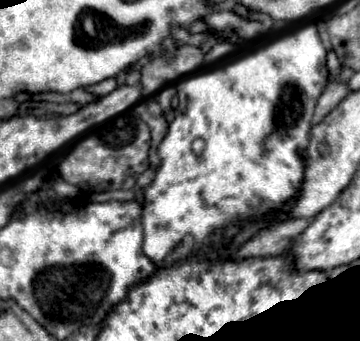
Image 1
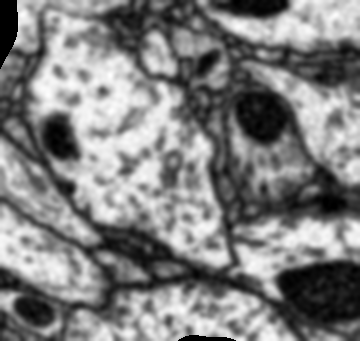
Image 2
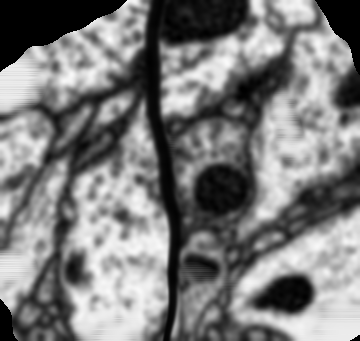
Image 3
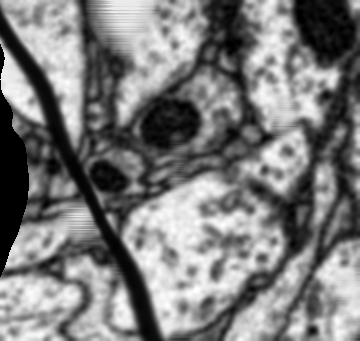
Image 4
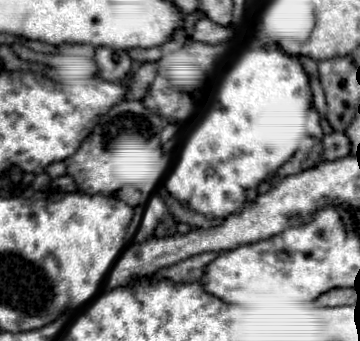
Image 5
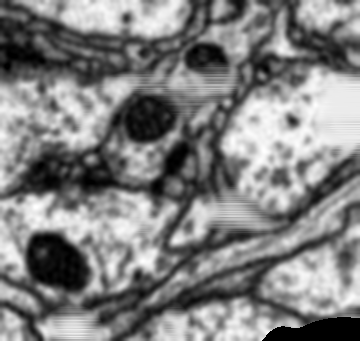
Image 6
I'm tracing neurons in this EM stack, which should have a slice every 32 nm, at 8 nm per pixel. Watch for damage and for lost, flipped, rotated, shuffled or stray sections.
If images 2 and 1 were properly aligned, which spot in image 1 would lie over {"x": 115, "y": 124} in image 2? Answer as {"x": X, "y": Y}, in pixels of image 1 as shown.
{"x": 241, "y": 86}

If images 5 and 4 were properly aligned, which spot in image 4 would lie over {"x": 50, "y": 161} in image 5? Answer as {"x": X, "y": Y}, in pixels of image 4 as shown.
{"x": 199, "y": 46}

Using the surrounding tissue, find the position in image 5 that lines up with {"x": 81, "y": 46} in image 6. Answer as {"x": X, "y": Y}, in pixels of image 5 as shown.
{"x": 46, "y": 54}

